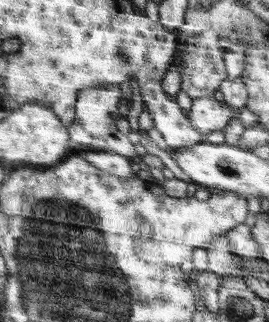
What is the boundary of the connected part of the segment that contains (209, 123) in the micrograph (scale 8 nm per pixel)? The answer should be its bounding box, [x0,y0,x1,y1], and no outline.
[187,97,239,137]

